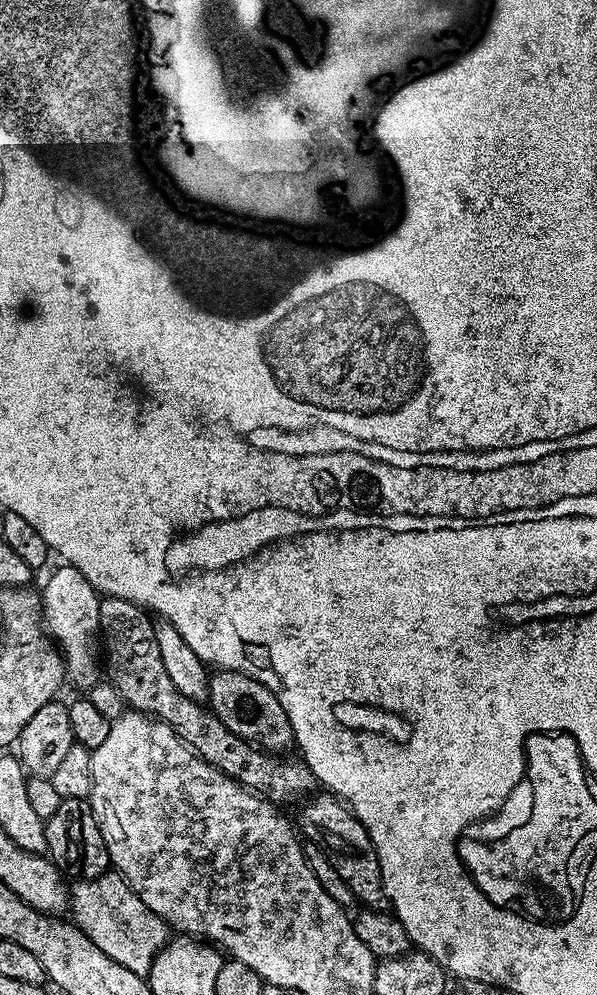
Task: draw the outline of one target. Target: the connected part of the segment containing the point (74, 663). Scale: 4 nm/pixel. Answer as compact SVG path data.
M64 562L59 565L48 576L48 581L42 587L42 616L46 621L46 632L53 641L58 642L58 647L66 661L69 669L76 668L80 664L80 660L88 660L92 656L92 652L88 647L92 644L92 636L100 631L100 619L98 618L98 610L100 609L101 597L98 595L92 583L81 574L77 568L71 564Z

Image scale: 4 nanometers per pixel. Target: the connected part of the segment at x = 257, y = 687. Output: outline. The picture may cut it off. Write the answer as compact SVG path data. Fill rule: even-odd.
M229 668L213 671L208 678L208 699L212 712L220 719L220 728L232 733L237 741L255 746L264 754L284 754L294 744L290 718L282 710L282 702L262 682L248 676L247 671L235 672Z

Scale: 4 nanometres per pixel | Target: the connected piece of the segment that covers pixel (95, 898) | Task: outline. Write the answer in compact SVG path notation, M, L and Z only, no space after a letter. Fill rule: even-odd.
M109 870L96 879L81 879L78 883L80 884L73 883L70 888L70 912L76 915L76 927L88 935L90 942L94 942L94 946L98 946L102 954L114 958L114 962L126 966L126 970L134 970L134 974L147 977L154 958L170 939L168 925L162 918L158 918L158 914L150 910L150 906L146 906L146 902L142 902L142 898L138 898L138 894L134 894L134 890L124 881L124 877L115 870Z

